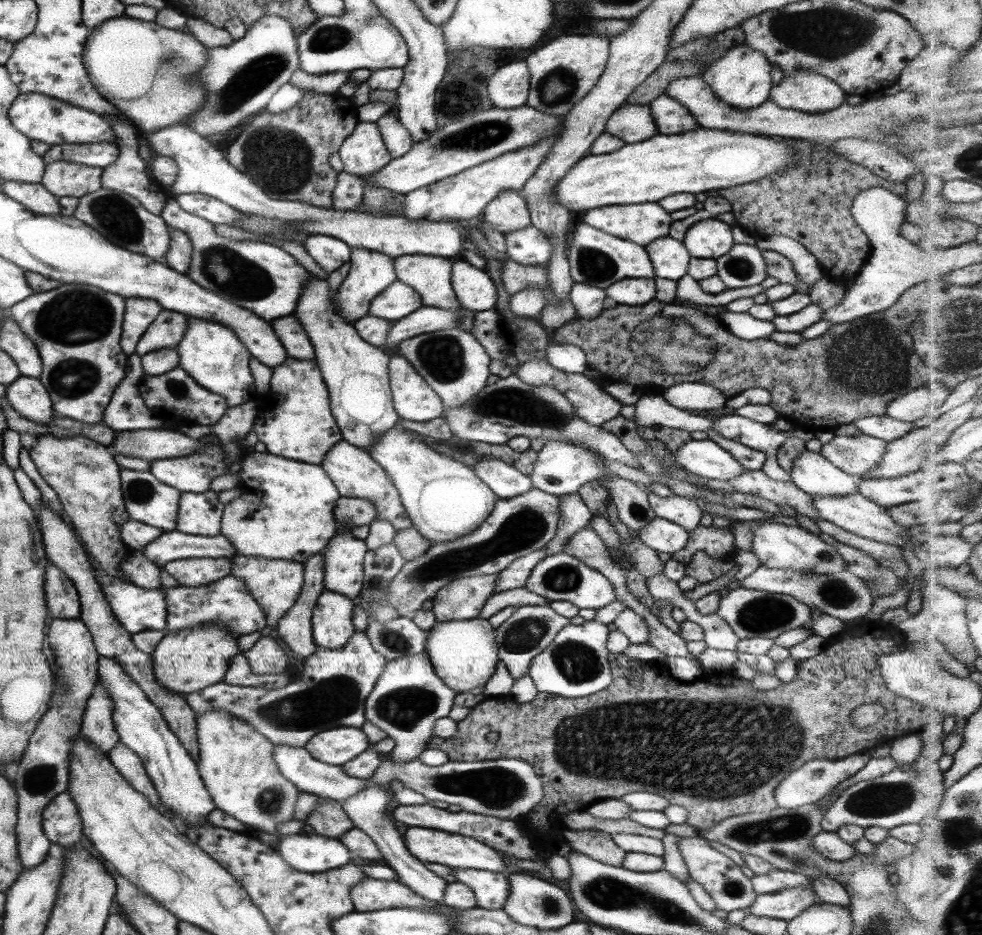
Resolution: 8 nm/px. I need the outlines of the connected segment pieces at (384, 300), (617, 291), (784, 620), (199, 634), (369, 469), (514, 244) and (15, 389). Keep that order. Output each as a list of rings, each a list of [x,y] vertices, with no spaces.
[[[396,280],[372,300],[368,314],[395,322],[412,314],[422,305],[422,297],[416,289]]]
[[[628,278],[614,282],[605,292],[618,305],[642,306],[654,300],[656,284],[652,278]]]
[[[738,587],[729,588],[726,596],[721,596],[716,613],[722,617],[739,639],[744,638],[776,638],[782,632],[806,626],[811,621],[810,612],[813,612],[807,604],[787,594],[774,594],[761,590],[752,590]]]
[[[220,621],[196,625],[196,627],[164,635],[151,654],[154,677],[161,686],[173,694],[186,696],[223,682],[231,658],[240,653],[238,639]]]
[[[342,439],[326,453],[324,461],[319,465],[326,470],[326,474],[333,481],[334,487],[338,489],[341,497],[372,501],[372,505],[376,505],[376,519],[390,522],[396,532],[412,526],[398,489],[393,486],[391,478],[382,465],[374,461],[368,451],[352,446]]]
[[[534,226],[505,234],[507,256],[523,266],[544,266],[550,261],[553,242]]]
[[[21,375],[7,386],[6,397],[16,412],[36,424],[48,424],[55,414],[50,395],[39,378]]]

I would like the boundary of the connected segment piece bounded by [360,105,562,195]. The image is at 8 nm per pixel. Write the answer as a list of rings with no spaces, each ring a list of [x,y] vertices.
[[[528,105],[510,110],[498,110],[498,108],[484,110],[434,130],[428,138],[413,143],[407,153],[387,162],[382,170],[360,176],[360,179],[364,181],[364,188],[366,185],[378,185],[398,195],[405,195],[464,172],[482,162],[494,160],[510,150],[534,146],[542,138],[554,136],[560,122],[562,119],[558,115],[546,114]]]

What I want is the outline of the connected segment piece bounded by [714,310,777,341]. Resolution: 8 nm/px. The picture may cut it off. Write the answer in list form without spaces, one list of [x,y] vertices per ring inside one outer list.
[[[716,311],[714,316],[726,325],[731,334],[744,341],[769,339],[777,331],[772,321],[758,320],[748,312]]]

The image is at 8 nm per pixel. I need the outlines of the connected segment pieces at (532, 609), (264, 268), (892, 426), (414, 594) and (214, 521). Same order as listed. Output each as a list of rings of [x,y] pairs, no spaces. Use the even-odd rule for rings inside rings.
[[[550,605],[520,606],[502,626],[495,630],[498,658],[507,664],[511,678],[516,681],[529,674],[532,659],[541,653],[554,640],[559,631],[570,624],[570,618],[564,618],[554,612]]]
[[[170,198],[159,216],[169,229],[184,232],[190,238],[193,250],[186,276],[198,286],[267,321],[293,315],[300,292],[311,274],[288,252],[274,244],[223,238],[216,234],[214,225],[182,210],[174,198]]]
[[[886,414],[882,416],[867,416],[853,423],[856,428],[861,430],[862,435],[879,438],[886,442],[892,442],[893,440],[902,438],[902,436],[908,434],[915,427],[915,424],[911,422],[902,422],[890,418]]]
[[[532,487],[524,494],[512,498],[500,498],[496,501],[490,516],[472,533],[452,541],[446,541],[446,543],[434,543],[422,556],[414,558],[412,561],[406,561],[401,571],[390,581],[390,585],[386,589],[386,602],[394,606],[394,610],[400,614],[400,617],[409,618],[413,612],[421,608],[425,600],[434,599],[436,593],[443,586],[447,586],[457,578],[499,573],[511,562],[514,562],[517,557],[545,548],[556,535],[559,520],[560,499],[552,494],[542,492],[538,488]]]
[[[218,492],[181,493],[176,530],[184,534],[218,535],[220,520],[225,505],[220,502]]]

